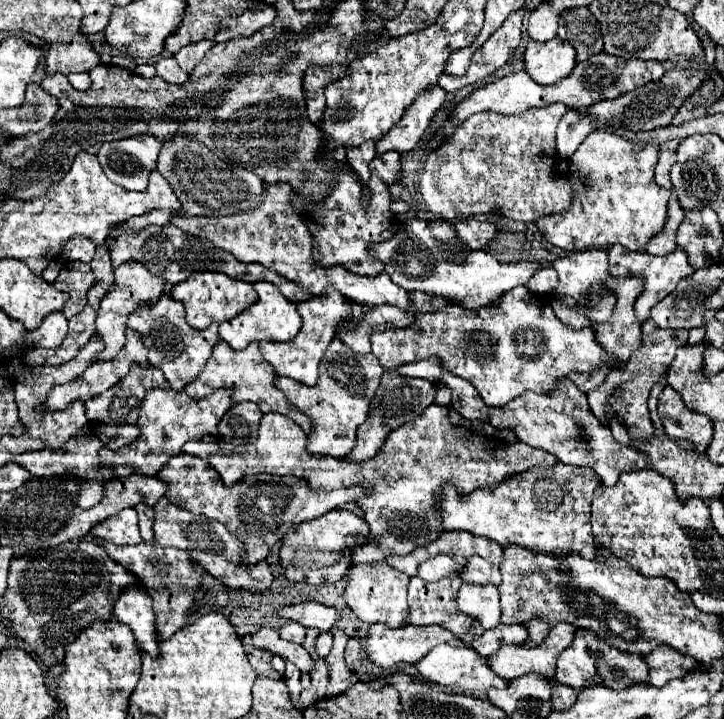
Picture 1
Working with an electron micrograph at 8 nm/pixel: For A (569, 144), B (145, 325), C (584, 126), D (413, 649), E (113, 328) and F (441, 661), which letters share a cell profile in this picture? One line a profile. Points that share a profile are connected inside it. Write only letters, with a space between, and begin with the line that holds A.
A C
B
D
E
F

